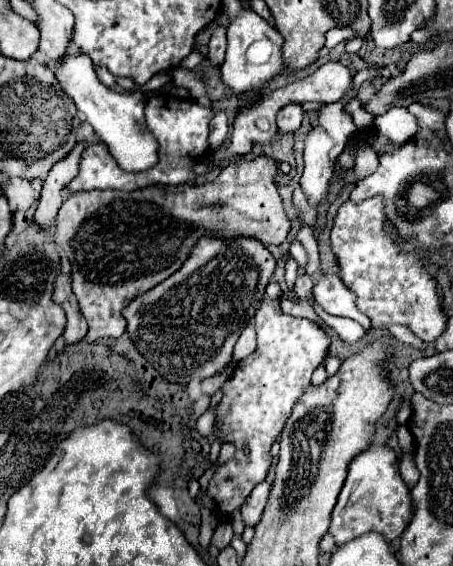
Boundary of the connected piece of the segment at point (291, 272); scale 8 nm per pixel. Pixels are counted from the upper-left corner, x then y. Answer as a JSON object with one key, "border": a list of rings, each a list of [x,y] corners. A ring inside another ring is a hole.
{"border":[[[290,259],[286,263],[286,289],[288,289],[288,293],[294,293],[296,279],[298,279],[298,263],[294,259]]]}

